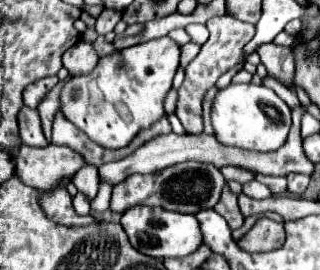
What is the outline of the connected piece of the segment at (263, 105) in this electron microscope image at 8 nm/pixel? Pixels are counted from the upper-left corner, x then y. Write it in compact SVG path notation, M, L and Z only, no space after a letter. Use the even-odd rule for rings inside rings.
M230 84L224 90L216 92L212 102L212 128L218 142L224 146L234 146L240 150L254 152L274 152L286 144L290 126L292 126L292 110L288 104L270 88L262 84ZM268 110L276 110L278 118L274 118Z

